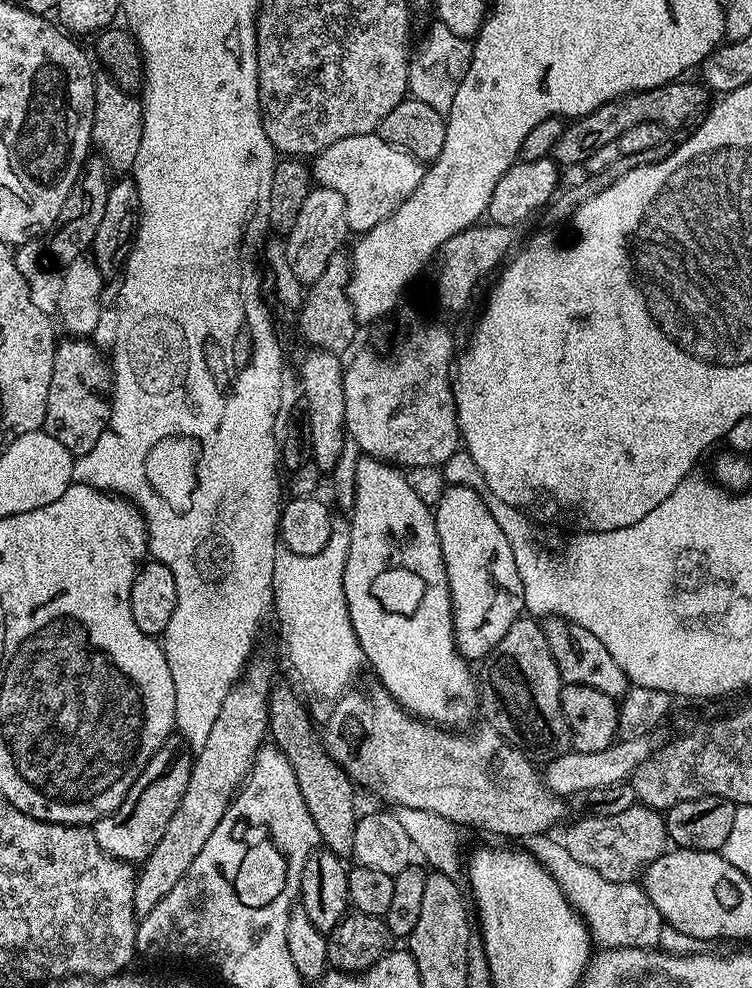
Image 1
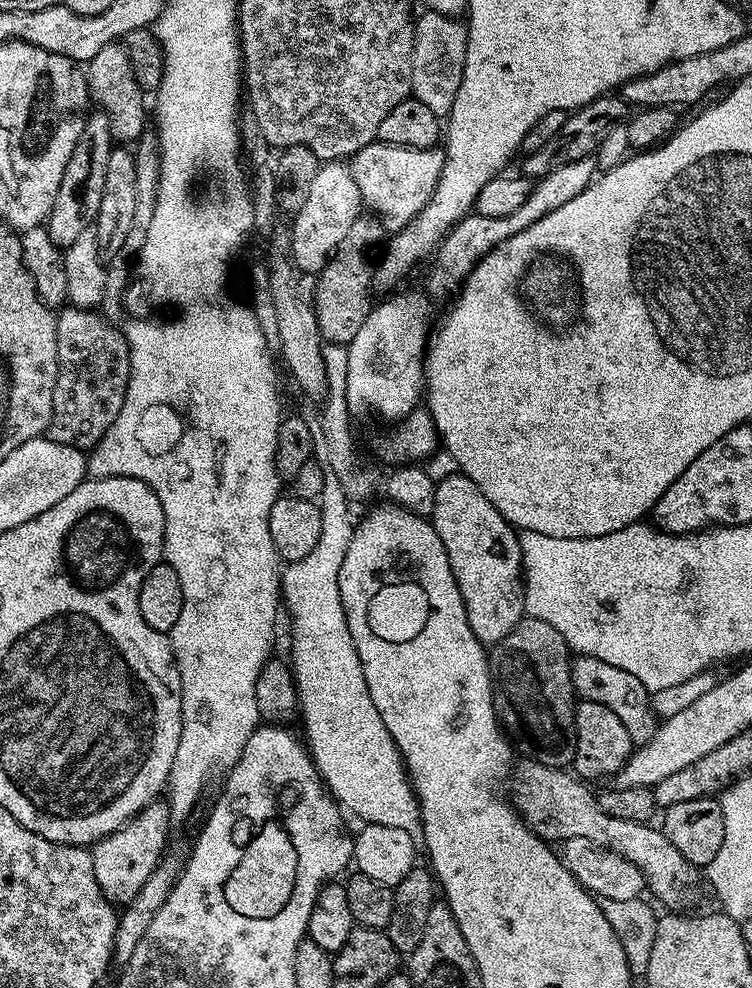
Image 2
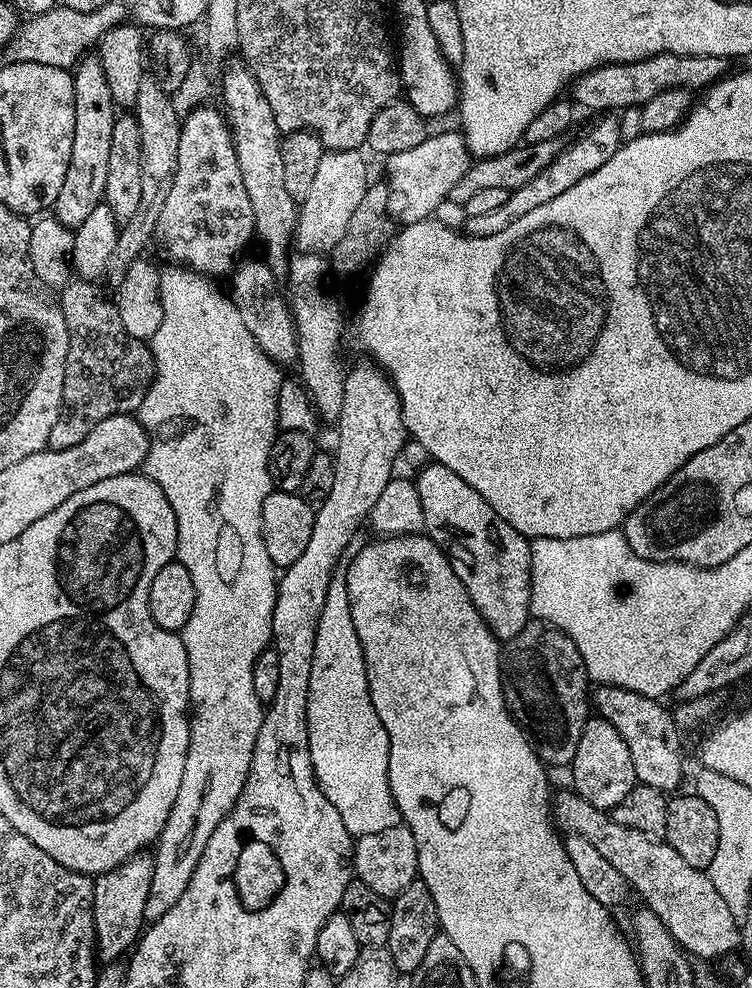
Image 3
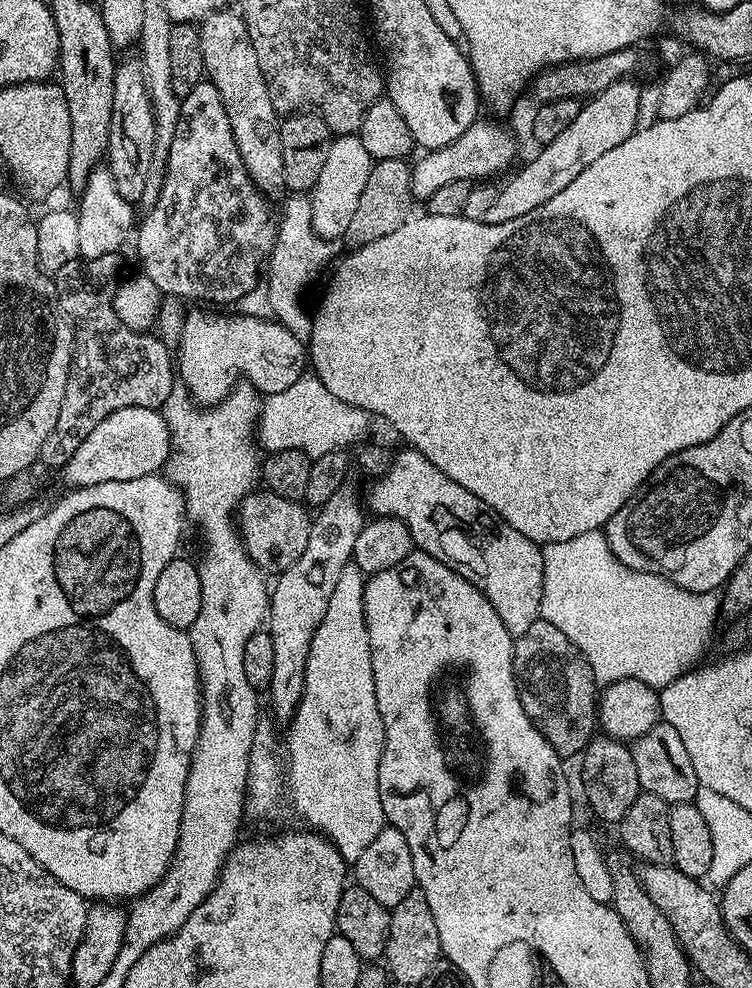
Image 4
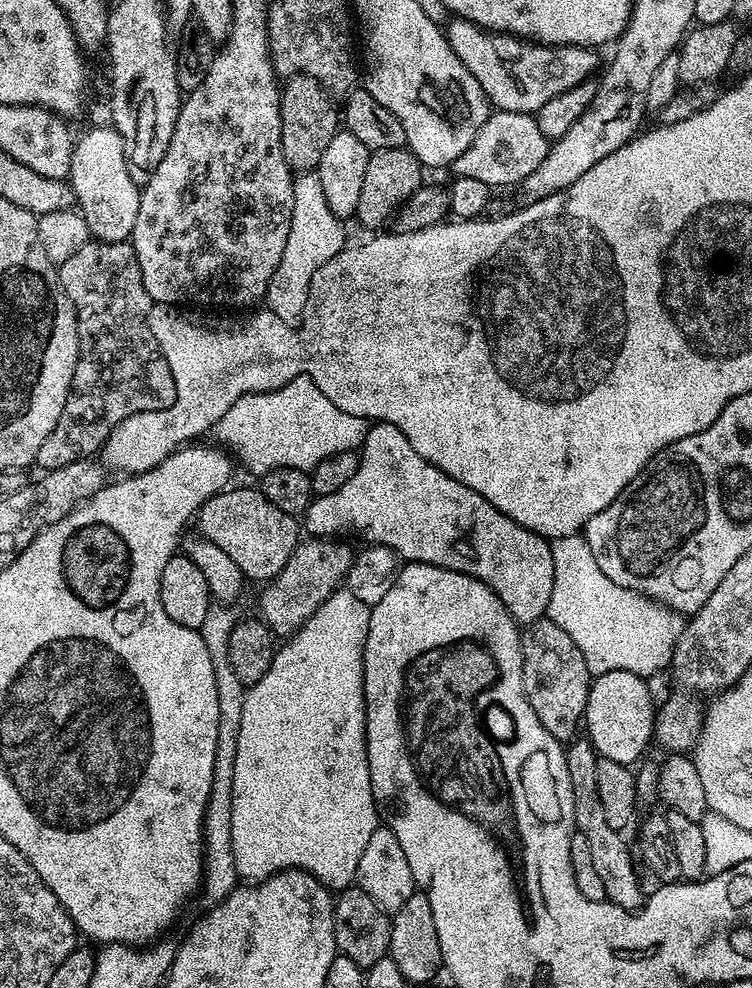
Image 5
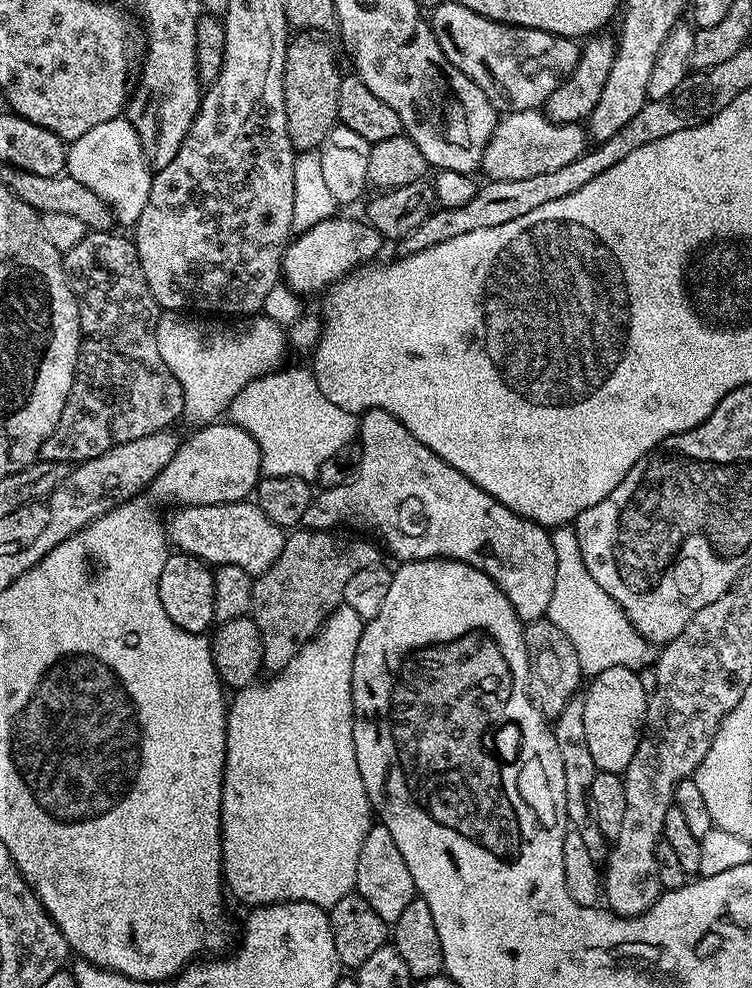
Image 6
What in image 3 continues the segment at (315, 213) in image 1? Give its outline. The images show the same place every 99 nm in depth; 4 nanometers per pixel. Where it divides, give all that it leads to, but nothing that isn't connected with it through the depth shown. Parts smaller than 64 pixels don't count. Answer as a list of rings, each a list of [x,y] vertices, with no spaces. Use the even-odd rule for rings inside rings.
[[[354,148],[325,151],[322,162],[318,162],[314,183],[306,193],[306,198],[298,204],[294,244],[299,251],[331,253],[332,248],[338,246],[338,238],[346,234],[346,226],[370,183],[368,164],[362,153]]]

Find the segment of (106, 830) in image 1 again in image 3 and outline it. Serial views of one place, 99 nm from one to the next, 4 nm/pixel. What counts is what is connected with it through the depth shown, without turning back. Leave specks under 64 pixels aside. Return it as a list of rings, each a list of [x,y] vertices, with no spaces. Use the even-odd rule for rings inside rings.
[[[147,851],[138,852],[118,867],[101,872],[95,877],[92,885],[94,890],[92,913],[96,931],[96,954],[101,961],[117,961],[120,955],[123,957],[140,939],[146,924],[144,911],[146,894],[150,892],[150,878],[154,878],[154,862]]]

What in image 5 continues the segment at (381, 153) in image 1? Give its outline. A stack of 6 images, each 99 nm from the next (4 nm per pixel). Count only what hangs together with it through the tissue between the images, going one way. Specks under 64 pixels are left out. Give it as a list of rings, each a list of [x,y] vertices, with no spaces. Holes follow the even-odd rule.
[[[493,111],[478,130],[474,142],[450,166],[456,176],[478,178],[493,186],[499,184],[523,185],[525,178],[534,174],[546,158],[550,141],[538,130],[535,115],[527,112]]]

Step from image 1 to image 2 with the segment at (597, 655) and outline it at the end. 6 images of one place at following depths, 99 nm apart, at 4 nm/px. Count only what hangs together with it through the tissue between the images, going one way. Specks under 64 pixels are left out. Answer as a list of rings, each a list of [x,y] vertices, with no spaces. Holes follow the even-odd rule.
[[[577,655],[572,661],[572,688],[580,700],[602,702],[626,726],[633,745],[639,746],[651,740],[658,727],[658,717],[652,711],[652,697],[646,686],[627,670],[618,670],[593,656]]]

